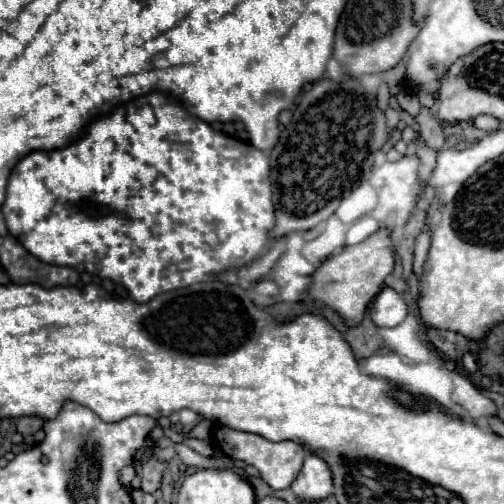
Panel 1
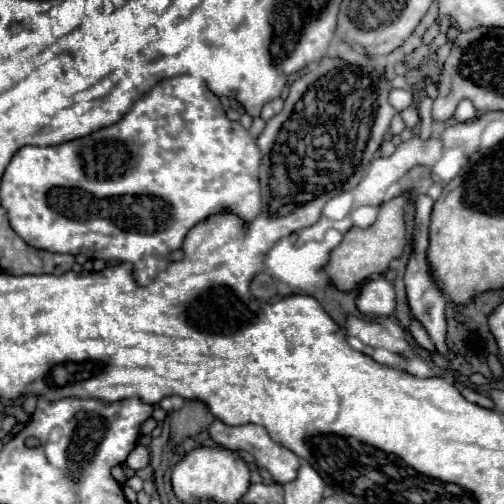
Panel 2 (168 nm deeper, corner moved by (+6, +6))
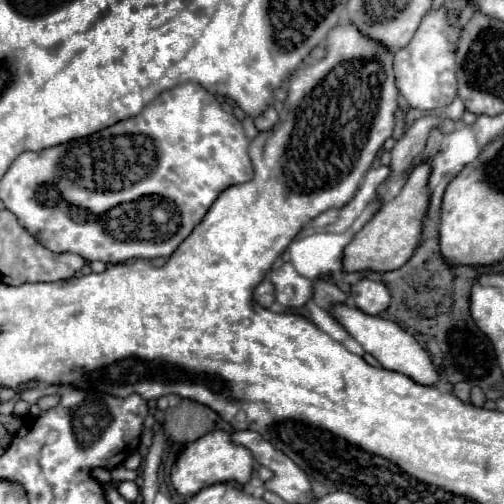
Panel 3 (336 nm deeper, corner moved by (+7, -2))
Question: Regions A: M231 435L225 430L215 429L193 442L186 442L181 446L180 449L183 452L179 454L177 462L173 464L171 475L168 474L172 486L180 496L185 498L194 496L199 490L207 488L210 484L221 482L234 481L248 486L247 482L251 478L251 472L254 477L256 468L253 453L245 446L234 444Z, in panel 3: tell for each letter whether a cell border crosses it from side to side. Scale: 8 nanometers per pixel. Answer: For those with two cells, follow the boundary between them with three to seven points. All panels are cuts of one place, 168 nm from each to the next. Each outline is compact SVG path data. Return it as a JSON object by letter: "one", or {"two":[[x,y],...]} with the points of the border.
{"A":"one"}

